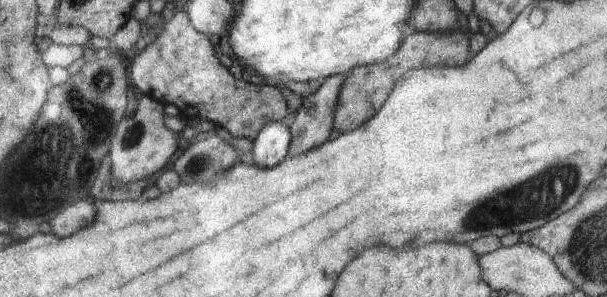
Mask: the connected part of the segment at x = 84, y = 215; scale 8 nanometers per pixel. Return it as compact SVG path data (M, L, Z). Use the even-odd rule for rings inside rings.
M79 201L68 206L64 212L52 222L58 236L74 236L98 220L99 208L95 201Z

